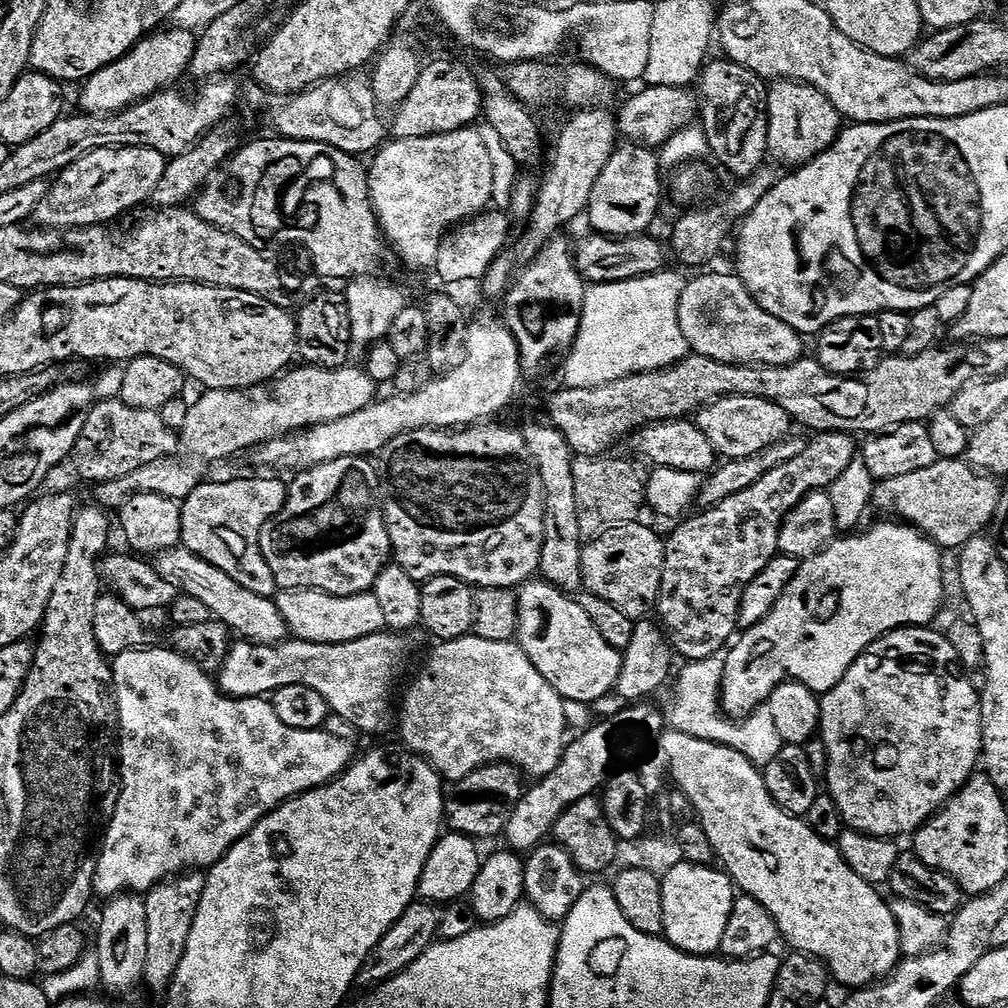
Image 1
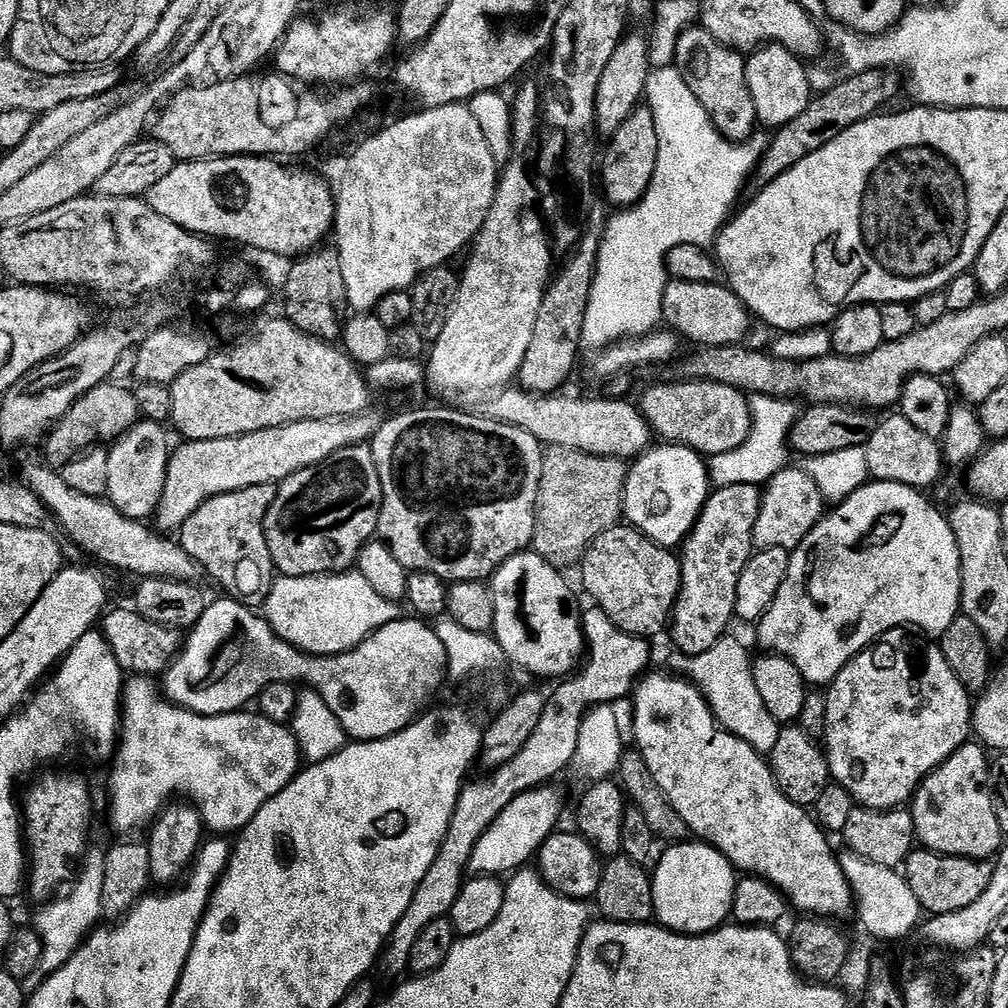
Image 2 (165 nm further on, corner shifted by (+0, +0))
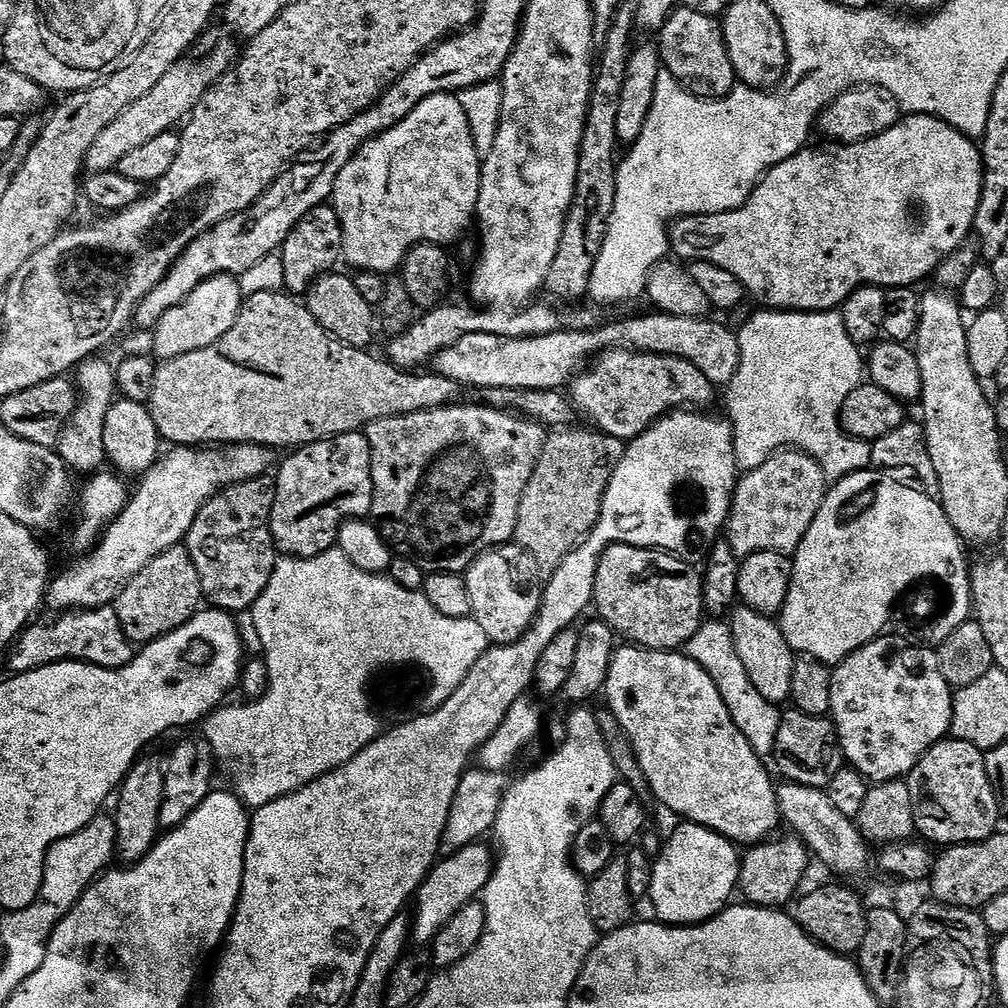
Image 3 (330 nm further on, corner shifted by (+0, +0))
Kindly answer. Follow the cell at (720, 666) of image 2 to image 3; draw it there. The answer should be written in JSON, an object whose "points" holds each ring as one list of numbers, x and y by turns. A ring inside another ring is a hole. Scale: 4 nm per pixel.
{"points":[[712,618,700,625,698,634,690,638,690,642,682,649,710,678,714,678,714,686,718,686,718,694,722,694,722,702,726,702,726,710,730,710,730,718,734,718,734,726,746,734,746,742,762,758,771,757,774,753,774,742,778,738,778,726,782,715,775,704,766,702,754,682,750,682,750,674,746,674,746,666,742,666,742,658,738,658,738,650,734,646,734,634,731,623,720,618]]}

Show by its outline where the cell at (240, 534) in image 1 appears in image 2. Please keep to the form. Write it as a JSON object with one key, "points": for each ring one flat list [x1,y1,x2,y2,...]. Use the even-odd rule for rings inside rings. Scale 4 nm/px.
{"points":[[263,484,262,486,250,486,246,490,234,490,226,494,218,494,210,498,186,522,178,529,178,542,194,558,201,569,216,584,225,588,229,597,241,602,263,601,272,589,274,569,270,558,270,546,266,546,266,534,264,533,264,519,270,510,270,506,276,497,277,485]]}

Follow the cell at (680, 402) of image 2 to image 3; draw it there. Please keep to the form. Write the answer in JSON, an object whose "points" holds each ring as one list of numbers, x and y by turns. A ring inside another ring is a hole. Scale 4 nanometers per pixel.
{"points":[[612,348,609,352,601,352,595,360,591,361,585,367,584,371,572,381,570,385,570,403,577,413,580,412,589,420,587,423,591,425,597,432,604,432,607,436,613,436,625,442,631,442,639,438,646,429,657,424,663,416,668,415,673,410,708,410,718,392,717,385,710,382,710,378,706,378,706,374,702,374,702,370,698,370,698,366,694,366,694,362,686,362,686,358,678,358,677,356,663,356,662,354,650,354,649,352,638,352,630,348]]}

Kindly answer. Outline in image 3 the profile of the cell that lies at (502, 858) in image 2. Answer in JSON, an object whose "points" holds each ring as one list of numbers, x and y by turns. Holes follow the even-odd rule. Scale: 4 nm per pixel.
{"points":[[484,842,471,844,462,850,437,859,432,865,431,872,414,897,416,917,413,915,410,923,412,925,411,939,415,943,416,940,420,943,417,945,431,945,438,930,442,930,442,926,446,926,446,922,450,922,450,918,454,918,454,914,462,910,462,906,473,903,483,893,484,888,490,882,494,867,493,849,491,852,486,845,487,843]]}

